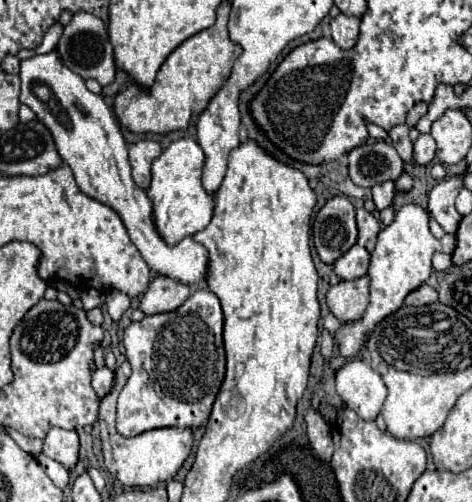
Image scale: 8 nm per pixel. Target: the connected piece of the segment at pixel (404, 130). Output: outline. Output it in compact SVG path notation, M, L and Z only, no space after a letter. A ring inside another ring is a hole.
M407 124L397 125L389 131L390 133L389 136L393 141L394 148L396 149L398 154L401 156L403 161L412 163L415 166L416 164L415 162L413 162L413 144L409 138L409 128L410 127L407 126Z

